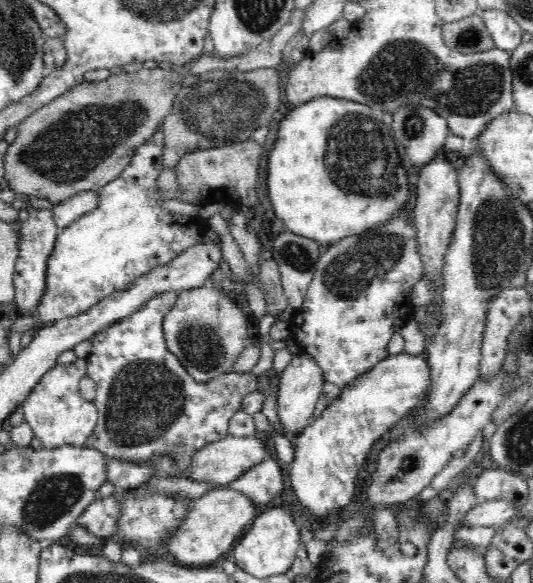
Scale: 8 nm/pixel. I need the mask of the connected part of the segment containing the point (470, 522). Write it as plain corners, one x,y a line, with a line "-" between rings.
505,500
490,502
478,502
475,508
464,518
463,526
474,527
497,527
508,523
517,513
514,505

